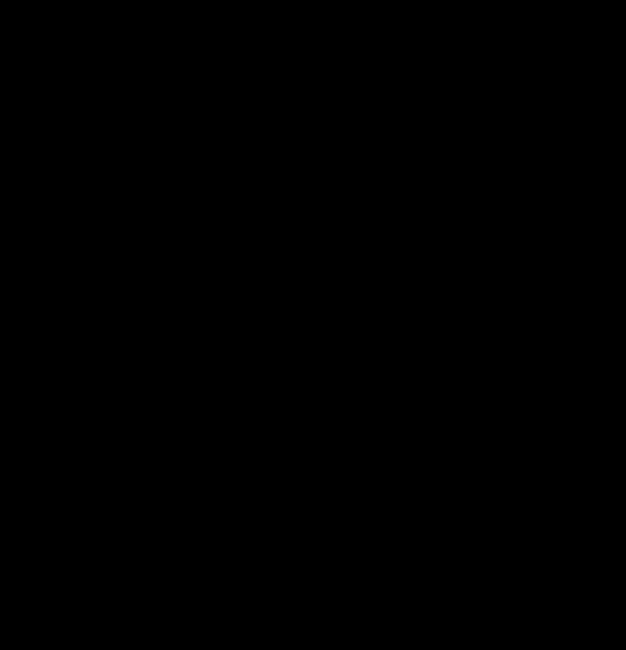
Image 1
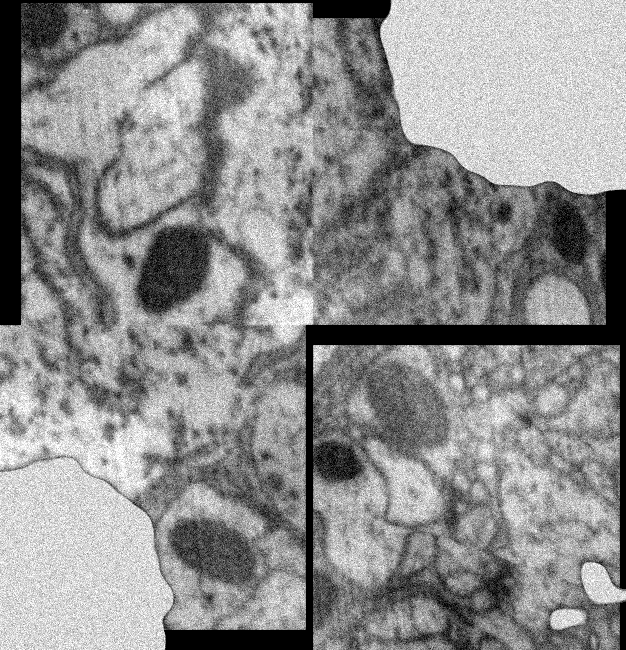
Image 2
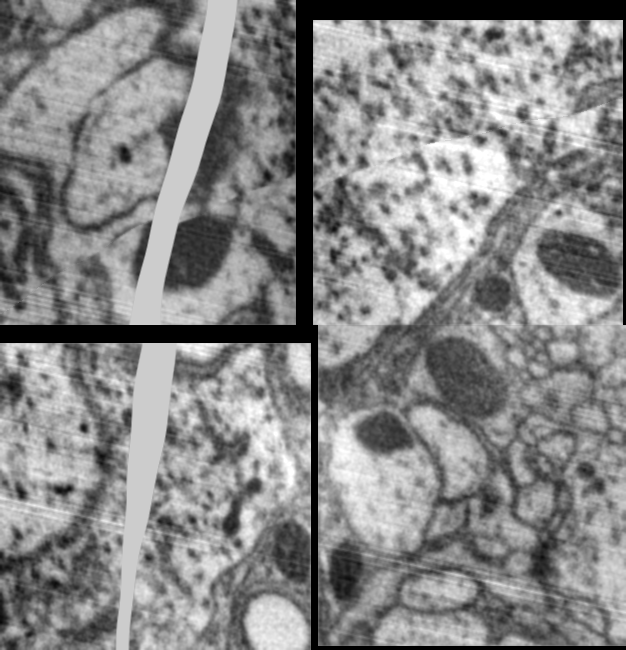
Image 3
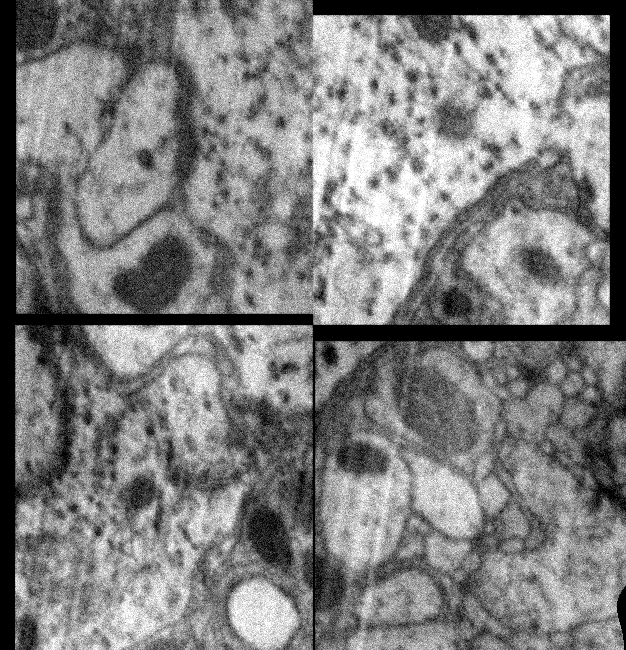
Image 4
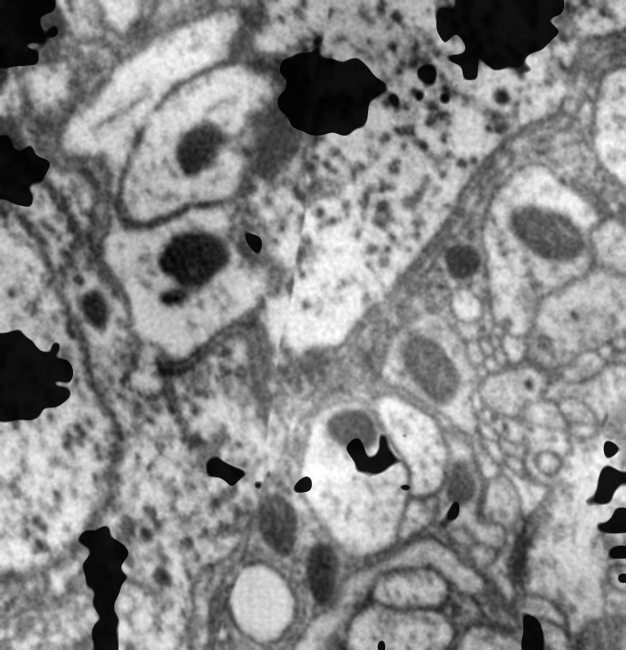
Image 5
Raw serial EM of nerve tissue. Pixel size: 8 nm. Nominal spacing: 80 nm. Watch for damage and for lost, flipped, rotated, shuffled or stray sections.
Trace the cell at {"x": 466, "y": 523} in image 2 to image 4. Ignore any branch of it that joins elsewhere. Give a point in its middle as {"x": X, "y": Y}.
{"x": 511, "y": 523}

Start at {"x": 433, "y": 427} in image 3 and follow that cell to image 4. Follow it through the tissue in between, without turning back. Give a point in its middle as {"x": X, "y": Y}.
{"x": 445, "y": 498}

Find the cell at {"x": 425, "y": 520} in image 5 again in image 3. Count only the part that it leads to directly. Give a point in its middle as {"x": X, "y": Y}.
{"x": 449, "y": 517}

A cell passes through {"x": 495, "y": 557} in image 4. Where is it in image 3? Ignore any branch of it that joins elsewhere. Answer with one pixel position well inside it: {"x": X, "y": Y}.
{"x": 621, "y": 504}

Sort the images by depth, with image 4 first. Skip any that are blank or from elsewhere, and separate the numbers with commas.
4, 2, 3, 5

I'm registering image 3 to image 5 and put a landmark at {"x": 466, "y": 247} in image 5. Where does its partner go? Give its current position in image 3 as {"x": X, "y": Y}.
{"x": 496, "y": 276}

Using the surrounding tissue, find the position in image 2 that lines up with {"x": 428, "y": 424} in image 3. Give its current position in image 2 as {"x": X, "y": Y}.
{"x": 373, "y": 451}

